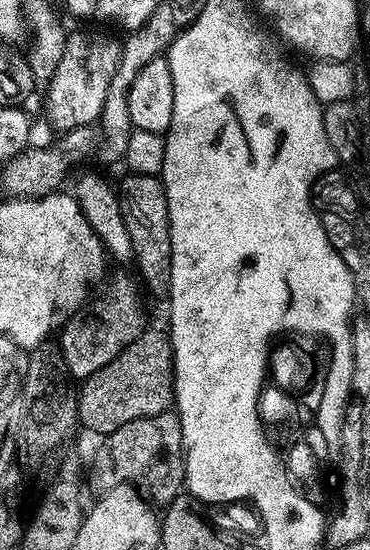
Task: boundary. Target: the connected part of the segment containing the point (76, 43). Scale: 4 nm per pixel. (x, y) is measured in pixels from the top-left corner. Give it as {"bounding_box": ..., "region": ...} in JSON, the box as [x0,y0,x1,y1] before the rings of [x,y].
{"bounding_box":[46,29,121,132],"region":[[[92,29],[96,30],[72,30],[67,33],[60,62],[46,84],[46,114],[58,132],[93,125],[99,119],[109,82],[120,59],[121,41],[98,31],[101,29]]]}

